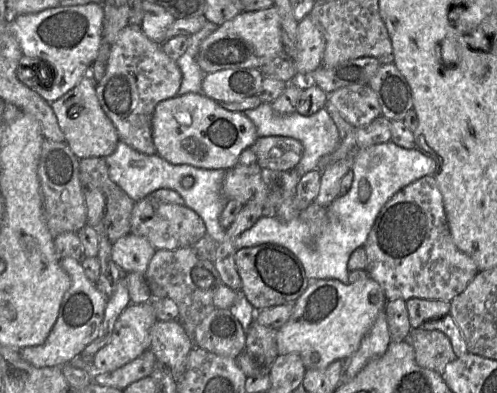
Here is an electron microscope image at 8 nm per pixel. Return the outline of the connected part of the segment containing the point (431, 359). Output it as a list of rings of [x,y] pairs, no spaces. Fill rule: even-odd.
[[[412,328],[405,339],[414,348],[419,366],[431,369],[442,375],[448,363],[457,357],[449,338],[439,330]]]

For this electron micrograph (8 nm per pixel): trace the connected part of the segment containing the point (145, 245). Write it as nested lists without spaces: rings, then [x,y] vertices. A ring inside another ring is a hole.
[[[128,233],[112,243],[112,259],[124,273],[143,275],[156,249],[144,237]]]

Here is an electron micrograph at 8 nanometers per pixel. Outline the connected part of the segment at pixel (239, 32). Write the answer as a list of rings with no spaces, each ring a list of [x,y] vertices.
[[[273,5],[257,11],[242,11],[223,23],[201,43],[196,61],[204,74],[232,68],[261,69],[282,52],[281,19]]]

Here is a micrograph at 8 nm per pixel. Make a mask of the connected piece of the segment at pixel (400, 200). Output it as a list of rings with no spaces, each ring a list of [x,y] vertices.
[[[432,175],[407,185],[388,200],[379,212],[363,248],[367,255],[366,271],[379,283],[387,300],[421,298],[451,302],[466,289],[479,272],[472,258],[454,244],[443,197]]]

